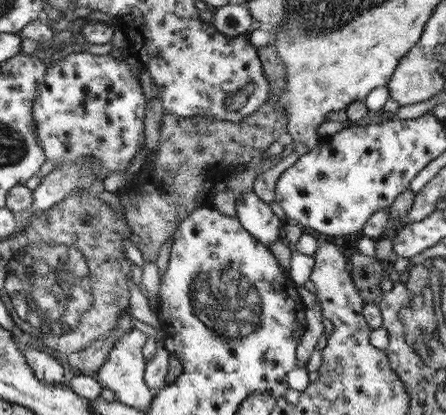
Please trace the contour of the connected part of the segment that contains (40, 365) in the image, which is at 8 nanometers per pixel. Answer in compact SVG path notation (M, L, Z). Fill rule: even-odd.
M32 342L22 352L30 368L34 370L37 379L48 385L56 385L57 382L69 385L67 368L60 364L54 356L36 350L35 347L34 342Z

